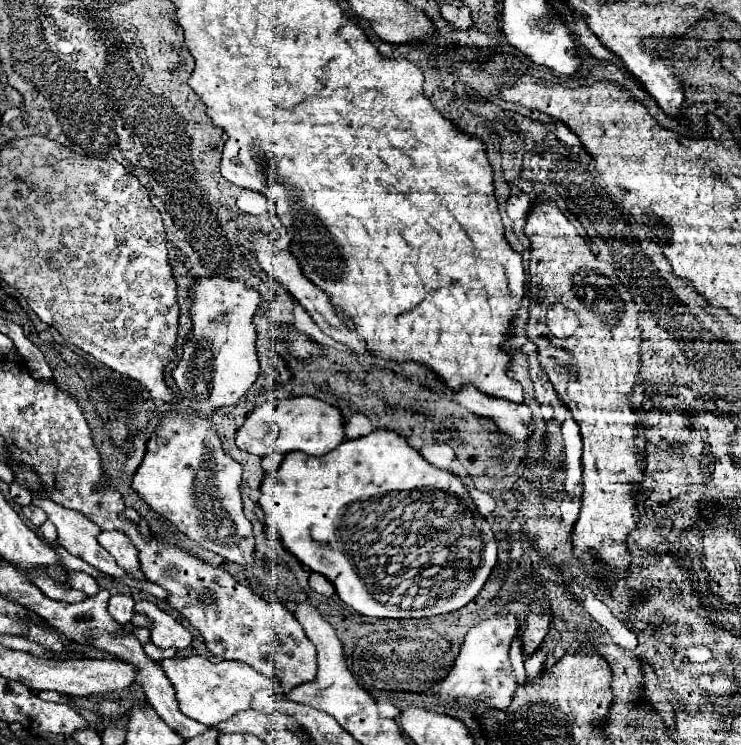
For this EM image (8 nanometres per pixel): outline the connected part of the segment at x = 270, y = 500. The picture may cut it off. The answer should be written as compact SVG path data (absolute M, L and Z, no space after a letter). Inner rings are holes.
M375 429L369 435L359 437L359 439L347 439L337 449L329 451L323 457L311 457L311 455L305 455L301 451L287 453L283 463L281 463L281 467L275 473L271 473L271 475L267 475L263 479L259 505L261 505L263 513L265 513L265 525L271 527L271 529L277 529L283 547L291 555L295 555L307 569L311 569L311 571L323 575L327 581L331 581L335 591L337 591L337 595L339 595L339 599L343 603L347 603L351 609L355 609L357 613L361 613L361 615L403 619L403 617L431 617L431 615L457 611L457 609L461 609L463 605L467 605L469 601L475 599L475 595L481 591L481 587L485 585L487 577L491 575L491 569L497 563L497 541L495 541L495 535L493 535L489 523L477 513L477 507L473 505L467 487L455 475L451 475L449 471L435 469L413 447L409 447L409 443L403 437L399 437L397 433L387 431L387 429ZM427 565L457 567L455 583L445 583L443 581L441 585L419 585L419 581L413 581L413 577L401 577L409 569L421 569L421 567L427 567Z

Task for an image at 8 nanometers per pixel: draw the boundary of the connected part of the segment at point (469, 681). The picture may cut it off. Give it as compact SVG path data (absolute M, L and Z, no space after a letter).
M499 615L499 617L491 617L491 619L475 623L467 631L459 657L455 661L455 667L437 689L437 695L463 705L473 705L477 701L483 701L487 707L507 709L517 689L515 679L509 675L511 661L507 655L509 643L515 633L517 633L515 615Z

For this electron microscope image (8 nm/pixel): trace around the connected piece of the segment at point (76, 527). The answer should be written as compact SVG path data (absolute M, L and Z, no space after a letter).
M33 497L33 505L41 507L47 513L47 517L57 527L57 543L65 547L73 557L83 559L107 575L125 575L125 569L119 567L101 545L97 545L97 535L101 529L93 521L45 497Z

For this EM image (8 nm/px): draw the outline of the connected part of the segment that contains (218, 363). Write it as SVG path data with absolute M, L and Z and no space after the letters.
M217 275L217 277L197 277L197 279L193 281L193 285L191 285L189 291L191 291L191 295L189 295L189 297L191 297L189 317L191 317L191 321L193 321L193 329L191 329L191 333L189 333L189 337L187 337L187 343L183 345L183 357L179 359L177 367L171 371L171 375L173 375L177 387L181 389L181 395L183 395L183 397L179 399L179 403L177 403L173 409L169 409L169 411L165 411L165 413L159 415L159 425L157 425L157 429L151 433L151 437L149 437L149 441L147 441L147 453L145 453L143 463L139 465L139 469L137 469L135 475L133 475L131 489L133 489L157 515L161 515L161 517L165 517L167 521L171 521L183 535L187 535L189 539L193 539L193 541L199 543L201 547L205 547L205 549L209 549L209 551L213 551L213 553L225 557L227 561L241 563L241 565L249 565L249 563L253 563L251 553L253 553L253 549L255 549L255 539L253 539L251 523L249 523L249 519L247 519L245 513L243 513L243 501L241 501L241 491L239 491L239 485L241 485L241 465L225 455L225 451L223 451L223 447L221 447L221 439L217 437L217 433L213 433L213 427L209 425L209 413L213 413L213 409L219 409L219 407L223 407L223 405L235 405L235 403L249 391L249 387L255 383L255 379L257 379L257 375L259 375L259 363L257 363L257 353L255 353L255 327L253 327L251 317L255 315L255 309L257 309L261 297L259 297L259 293L257 293L255 289L247 287L241 279L227 279L227 277L221 277L221 275Z

